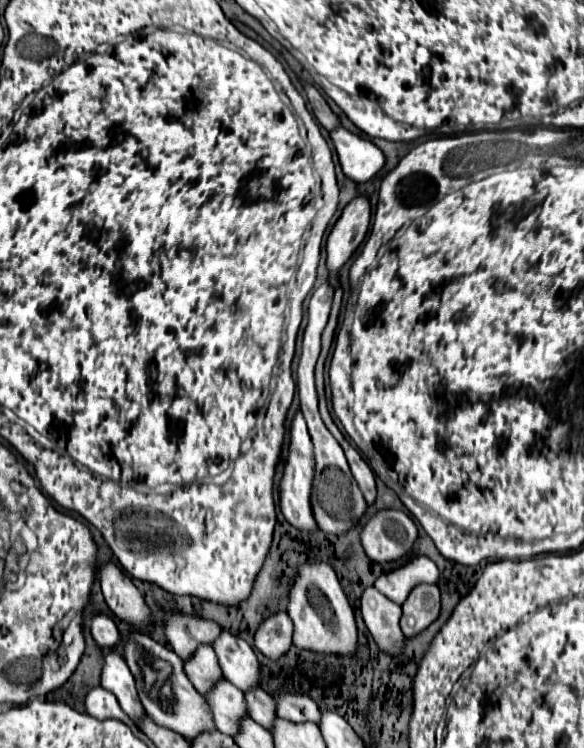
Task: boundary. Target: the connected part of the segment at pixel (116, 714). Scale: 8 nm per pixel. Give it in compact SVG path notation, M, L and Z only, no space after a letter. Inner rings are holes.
M96 686L92 688L88 694L86 694L86 700L84 700L84 708L90 716L96 716L100 720L104 718L116 718L124 724L128 724L132 730L136 728L136 724L130 720L130 716L126 716L126 712L120 708L118 700L114 698L114 694L106 692L104 688Z

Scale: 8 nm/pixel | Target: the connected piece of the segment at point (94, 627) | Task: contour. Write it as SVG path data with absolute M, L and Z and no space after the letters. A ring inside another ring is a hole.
M94 614L90 618L90 632L92 632L92 638L96 640L96 644L100 646L116 646L120 642L120 632L114 624L114 620L106 614Z

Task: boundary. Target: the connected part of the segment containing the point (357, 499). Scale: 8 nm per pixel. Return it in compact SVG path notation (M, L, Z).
M330 282L320 284L314 294L310 296L308 302L308 324L304 330L304 340L302 340L302 354L300 354L300 362L298 362L298 370L296 370L296 386L300 390L300 410L308 422L308 432L314 444L314 482L312 482L312 514L316 518L316 524L320 530L330 532L330 534L342 534L344 530L352 528L362 514L366 512L366 502L358 490L358 484L354 480L354 476L350 474L348 462L344 458L342 446L334 440L334 436L330 436L330 432L324 428L320 412L318 412L318 396L314 390L314 364L316 358L320 354L320 334L328 322L328 314L330 314L330 304L332 304L332 294L334 288Z

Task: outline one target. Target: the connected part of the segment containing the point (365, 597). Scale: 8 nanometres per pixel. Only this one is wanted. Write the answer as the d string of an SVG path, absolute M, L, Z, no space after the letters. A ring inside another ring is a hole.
M370 586L364 588L358 608L376 644L392 656L398 654L404 648L404 634L398 626L402 614L400 606L382 596L382 592L378 592L374 586Z

